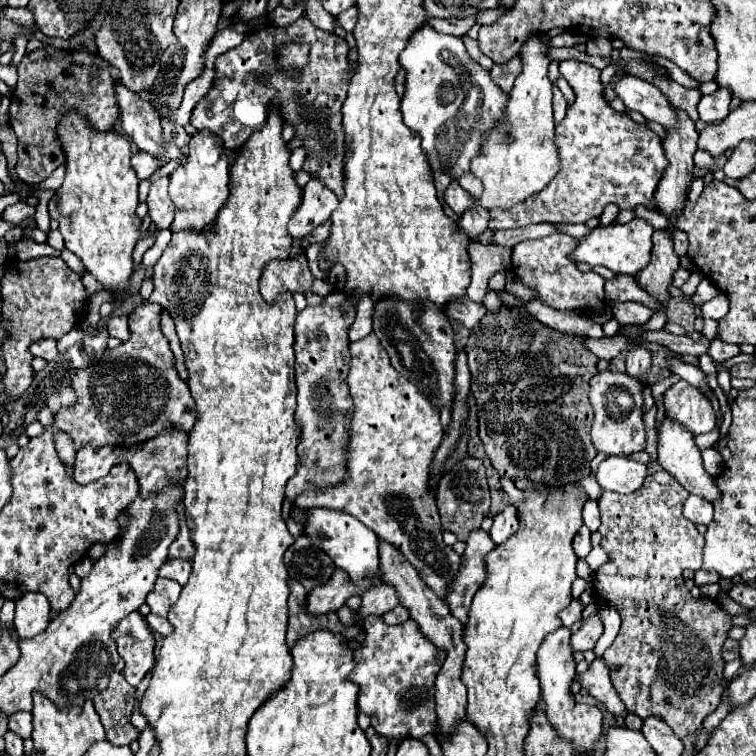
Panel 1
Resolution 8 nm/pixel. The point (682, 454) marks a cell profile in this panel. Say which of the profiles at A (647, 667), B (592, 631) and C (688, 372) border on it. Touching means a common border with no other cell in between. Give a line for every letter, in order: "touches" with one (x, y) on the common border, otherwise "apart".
A: touches (676, 480)
B: apart
C: apart

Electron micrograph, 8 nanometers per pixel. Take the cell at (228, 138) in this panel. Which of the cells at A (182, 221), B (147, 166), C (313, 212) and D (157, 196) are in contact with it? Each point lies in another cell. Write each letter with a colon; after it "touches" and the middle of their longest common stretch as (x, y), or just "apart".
A: touches (216, 136)
B: apart
C: touches (327, 187)
D: apart

